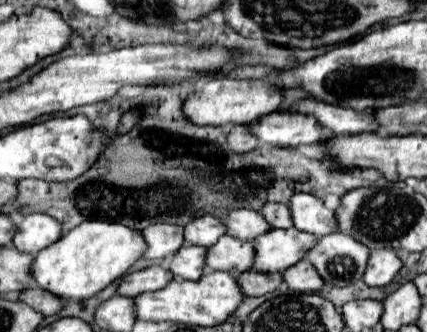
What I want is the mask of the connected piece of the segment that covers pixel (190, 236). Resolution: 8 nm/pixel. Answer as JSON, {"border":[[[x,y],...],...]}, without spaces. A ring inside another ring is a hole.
{"border":[[[200,216],[184,228],[186,244],[196,244],[196,246],[216,244],[216,240],[224,234],[226,234],[224,222],[214,216]]]}

